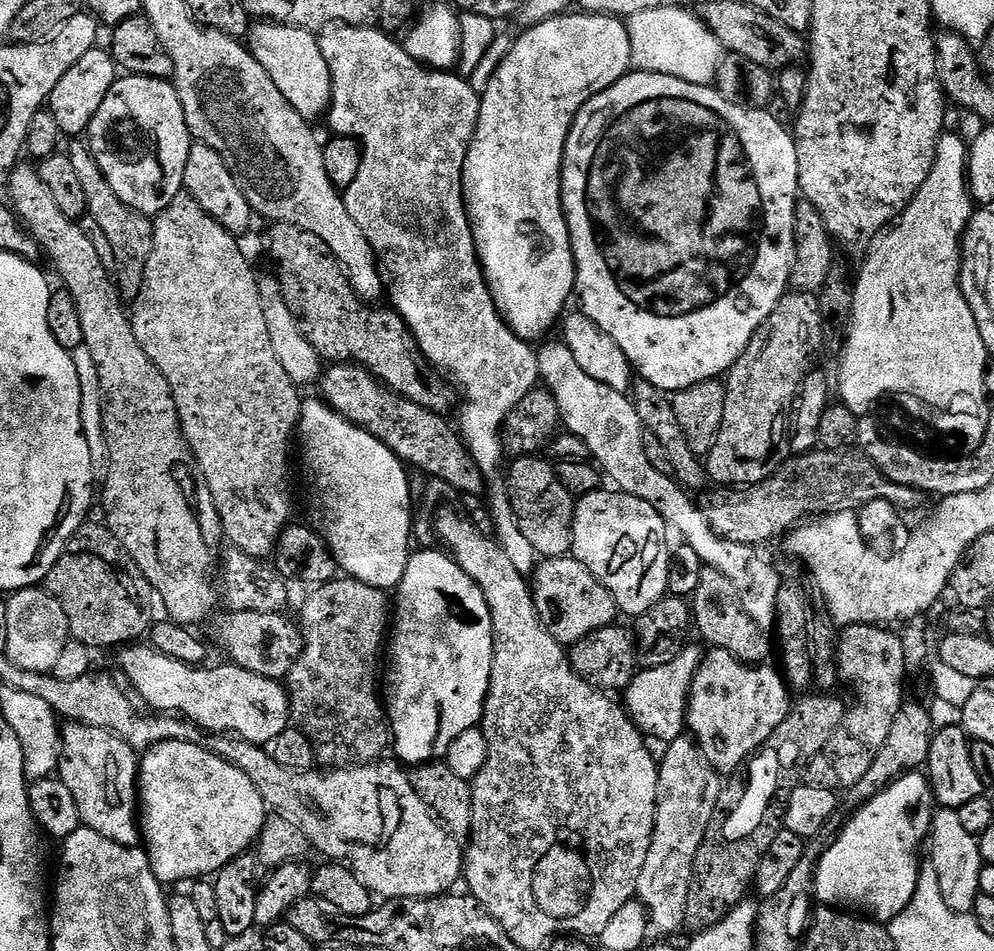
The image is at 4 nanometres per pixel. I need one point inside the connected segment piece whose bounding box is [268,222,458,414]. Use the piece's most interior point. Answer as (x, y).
(343, 328)

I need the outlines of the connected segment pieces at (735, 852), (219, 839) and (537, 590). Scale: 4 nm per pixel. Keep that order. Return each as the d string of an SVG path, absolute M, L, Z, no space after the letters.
M767 818L746 838L724 844L705 842L694 858L689 892L686 898L683 923L692 930L703 930L724 919L724 915L749 895L756 879L756 871L778 831L778 824Z
M177 740L158 743L141 757L138 768L138 802L144 849L148 853L153 874L164 886L215 875L259 839L261 828L268 817L267 804L254 782L242 770L203 745Z
M571 554L541 559L537 563L535 572L531 573L530 587L534 610L538 614L542 626L558 643L565 646L576 644L582 638L589 636L594 630L609 627L615 621L612 619L618 616L614 598L605 590L602 582L598 582L598 578L594 578L594 574L590 574L590 570L586 570L586 566L582 566L582 562L578 562L576 557Z

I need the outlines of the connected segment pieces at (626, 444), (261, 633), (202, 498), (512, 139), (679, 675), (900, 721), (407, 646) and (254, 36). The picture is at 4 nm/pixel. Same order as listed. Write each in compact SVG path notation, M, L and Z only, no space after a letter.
M563 342L545 343L537 351L536 361L543 387L558 402L563 427L586 442L591 459L602 469L603 475L613 480L619 491L628 496L650 502L664 519L665 525L680 535L679 539L689 544L698 558L707 567L718 570L730 578L734 590L740 595L742 606L751 620L772 622L775 618L775 599L780 584L776 565L772 560L763 560L751 544L730 542L716 533L705 520L703 511L691 500L689 493L676 483L672 476L662 474L650 466L644 449L645 427L640 423L636 407L625 393L602 386L590 378L574 359L574 354Z
M228 610L225 613L225 616L217 615L211 621L211 624L213 623L211 643L213 645L216 643L228 655L225 657L242 670L262 674L271 680L283 681L288 671L296 667L298 654L302 654L304 649L304 636L300 633L297 621L287 620L284 612L258 614Z
M27 163L17 164L12 175L8 177L6 195L9 196L7 199L12 211L20 217L20 223L40 245L41 253L52 259L57 274L64 279L63 287L72 295L74 303L78 306L84 347L90 350L98 366L100 427L104 430L108 447L108 473L104 476L104 508L108 511L108 529L115 534L120 545L130 554L130 558L134 558L138 570L142 570L142 574L150 582L159 603L160 600L164 603L164 608L168 611L167 619L185 626L197 626L196 624L202 623L204 619L207 621L217 611L215 608L216 600L218 604L218 592L217 589L216 592L212 589L208 568L214 567L215 564L217 567L221 559L222 541L225 539L224 525L220 522L220 515L214 506L210 490L203 487L198 479L192 452L188 449L184 432L180 428L170 382L166 382L162 370L158 370L158 366L150 362L146 350L138 346L132 321L126 308L123 308L125 305L122 303L115 279L110 275L109 265L104 264L102 258L98 258L98 250L94 250L94 242L83 227L77 221L66 218L62 210L58 210L55 199L46 187L46 182L42 182L39 171L31 163Z
M575 10L550 18L546 22L534 25L533 28L525 28L512 41L510 54L498 66L494 78L490 78L490 86L480 98L480 113L478 114L478 126L474 130L474 138L470 142L470 150L466 154L464 163L464 205L468 208L468 220L472 223L472 237L476 243L476 257L480 260L480 269L488 283L490 294L496 303L496 309L500 317L514 330L519 340L529 342L543 341L552 327L557 327L558 321L565 315L569 307L568 299L573 299L576 290L576 259L572 253L572 239L568 233L568 223L564 217L564 203L560 201L560 172L564 168L564 151L566 150L566 138L570 134L572 124L576 116L582 110L590 98L594 98L602 90L614 86L622 77L628 75L632 68L632 47L630 46L630 34L627 23L618 16L606 16L598 12L577 12Z
M686 646L671 662L666 662L666 666L640 668L624 689L622 707L636 729L649 741L661 740L661 745L667 746L685 735L688 692L692 688L692 678L700 665L701 655L701 649Z
M911 702L901 704L898 714L894 714L894 723L886 733L882 747L878 749L878 754L874 754L874 763L871 764L870 770L866 770L866 774L862 774L862 778L858 778L858 782L854 782L854 786L847 789L846 796L852 806L862 805L874 798L898 777L923 769L928 762L933 735L932 716L922 705Z
M413 551L408 557L408 565L406 566L406 572L402 574L402 582L397 584L394 589L394 632L396 628L396 637L391 637L390 648L392 644L392 673L389 674L388 680L392 683L392 689L389 690L388 696L386 692L386 715L388 717L388 723L390 725L390 744L394 749L396 748L395 759L404 766L419 766L422 764L431 764L433 762L440 762L445 759L450 750L450 746L454 742L454 738L458 738L458 734L466 734L466 730L477 727L483 721L484 718L484 703L488 697L488 687L490 686L490 670L492 669L492 655L494 654L494 638L492 637L492 619L490 618L490 606L486 606L486 598L482 594L482 590L465 572L461 571L460 567L455 564L455 561L451 556L440 552L416 552Z
M256 22L251 25L246 37L246 47L252 56L270 74L274 86L282 90L282 98L298 110L304 119L316 122L327 113L332 102L332 75L326 58L322 58L320 41L315 31L296 28L293 24L273 24Z

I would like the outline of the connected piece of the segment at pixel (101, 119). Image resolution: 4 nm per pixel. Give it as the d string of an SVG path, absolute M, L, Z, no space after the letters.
M121 75L114 82L110 94L106 94L106 102L98 106L98 114L94 114L86 133L86 143L110 190L118 194L118 198L127 208L155 218L185 191L186 158L190 158L194 141L186 126L186 114L182 110L175 83L149 76Z

